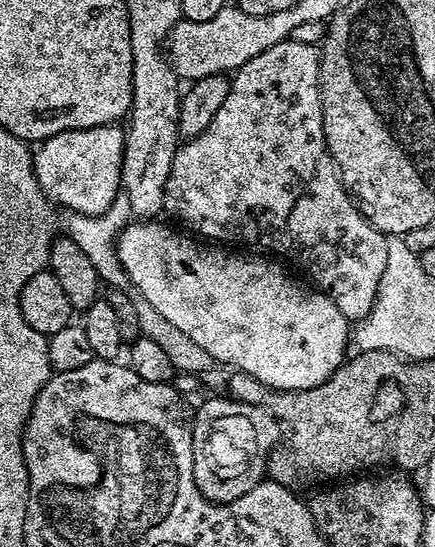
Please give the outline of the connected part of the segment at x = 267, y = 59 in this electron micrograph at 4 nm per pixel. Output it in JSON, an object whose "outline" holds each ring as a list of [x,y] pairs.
{"outline":[[[286,39],[277,45],[273,45],[273,49],[265,49],[265,53],[257,53],[257,57],[253,57],[253,61],[245,61],[245,65],[241,65],[238,71],[230,76],[231,88],[229,93],[221,105],[221,109],[217,109],[213,121],[209,121],[205,133],[180,142],[176,146],[169,181],[165,181],[163,205],[168,216],[170,214],[176,215],[184,223],[184,225],[182,224],[184,228],[192,227],[192,229],[187,229],[194,232],[196,236],[204,235],[207,238],[204,240],[218,241],[223,245],[231,245],[227,244],[231,242],[244,243],[247,246],[244,248],[258,249],[260,252],[270,253],[272,256],[286,261],[292,268],[294,268],[293,266],[300,267],[312,279],[310,282],[334,301],[337,309],[341,309],[341,313],[347,320],[362,321],[367,318],[367,314],[373,309],[377,289],[381,285],[381,273],[385,273],[387,236],[377,230],[360,213],[355,200],[351,198],[347,188],[343,186],[343,181],[339,178],[339,171],[336,169],[333,157],[327,148],[325,129],[323,128],[323,106],[321,105],[321,93],[319,92],[320,54],[320,48],[316,45],[305,45],[301,41]]]}

